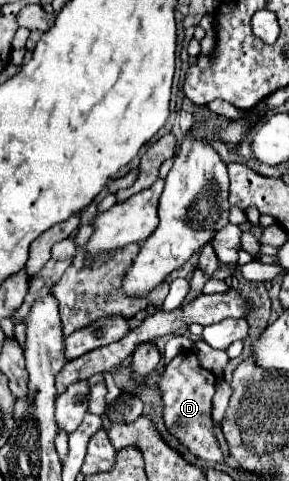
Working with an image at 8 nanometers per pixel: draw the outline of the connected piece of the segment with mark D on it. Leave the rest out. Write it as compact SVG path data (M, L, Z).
M192 352L178 354L158 380L158 390L162 396L162 420L166 430L172 436L176 436L178 442L186 446L192 456L206 462L224 464L226 458L220 450L218 438L214 436L214 426L210 420L214 386L216 386L216 376L208 370L202 370L198 364L198 358Z

